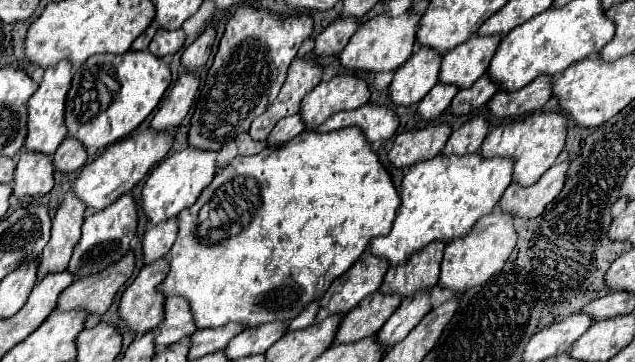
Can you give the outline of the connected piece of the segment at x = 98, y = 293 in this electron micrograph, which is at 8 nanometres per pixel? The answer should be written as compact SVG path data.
M128 251L104 271L74 281L62 293L56 309L88 309L90 315L102 315L114 303L118 289L132 277L134 265L134 251Z

